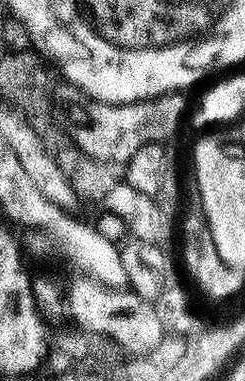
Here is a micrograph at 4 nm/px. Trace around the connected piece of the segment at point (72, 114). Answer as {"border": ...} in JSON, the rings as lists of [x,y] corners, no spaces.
{"border":[[[61,82],[58,88],[56,85],[52,89],[51,96],[55,101],[56,111],[62,112],[66,122],[69,123],[72,143],[91,158],[116,164],[126,164],[131,158],[131,154],[135,154],[135,150],[139,150],[139,146],[169,142],[169,139],[180,130],[181,123],[185,120],[185,107],[189,104],[188,98],[185,97],[188,95],[184,91],[165,92],[162,96],[155,96],[151,100],[136,100],[130,104],[108,104],[91,98],[82,88],[77,88],[68,82]]]}

